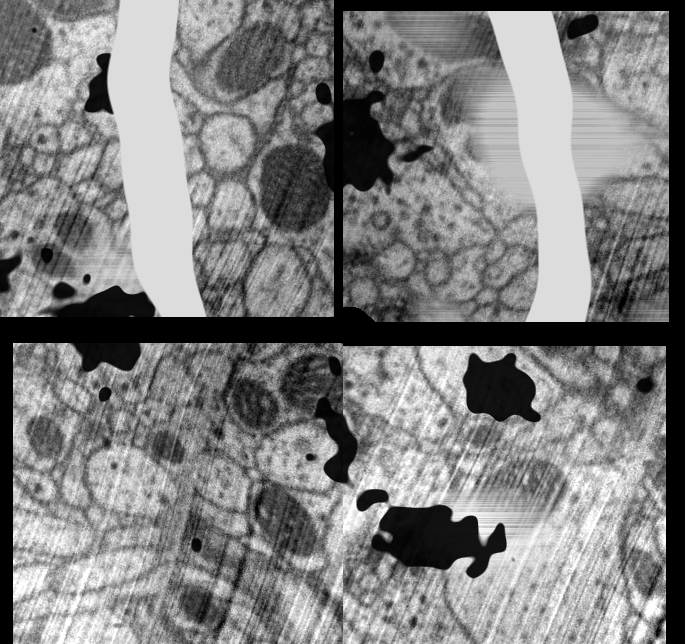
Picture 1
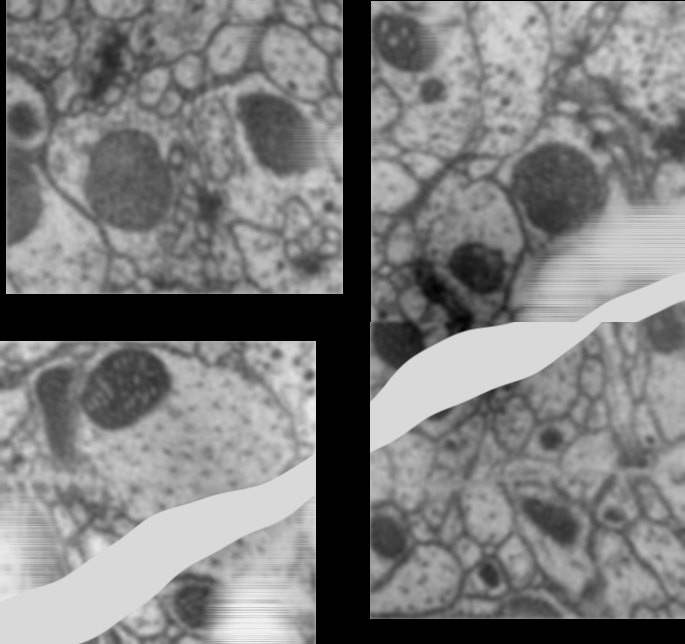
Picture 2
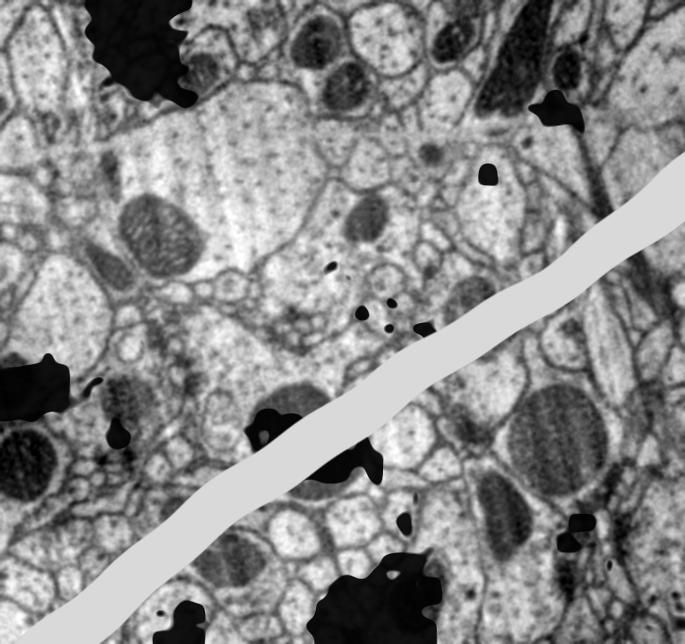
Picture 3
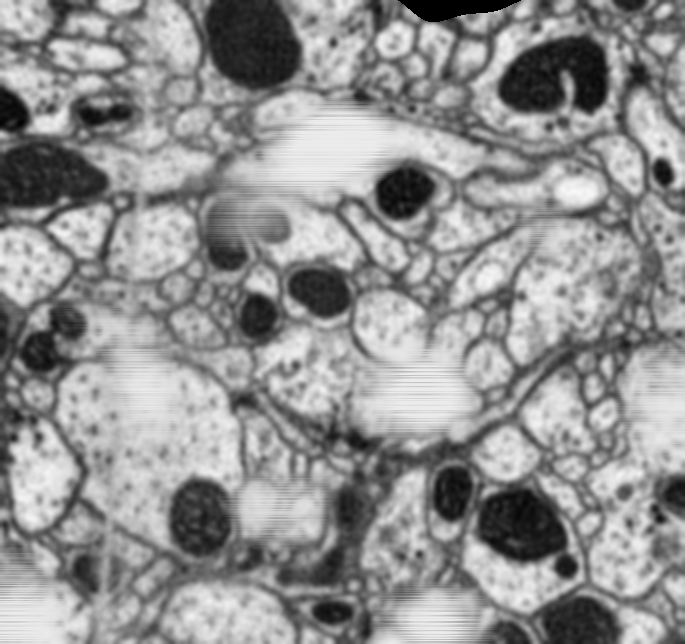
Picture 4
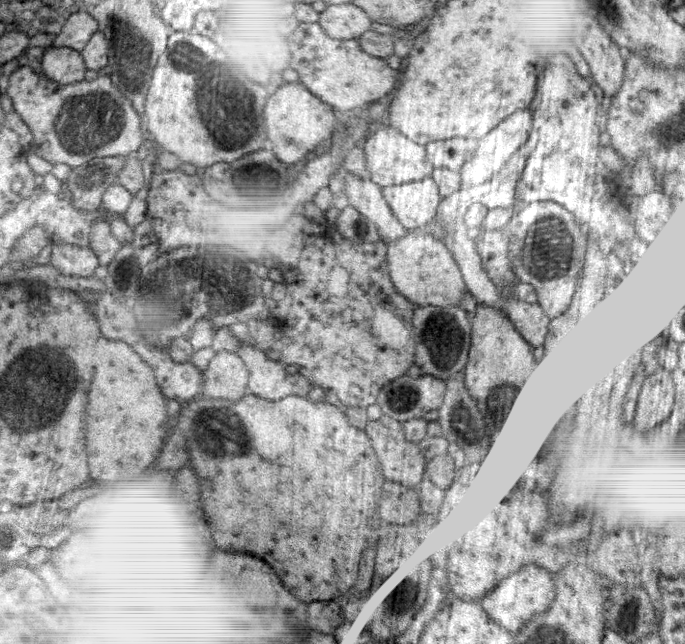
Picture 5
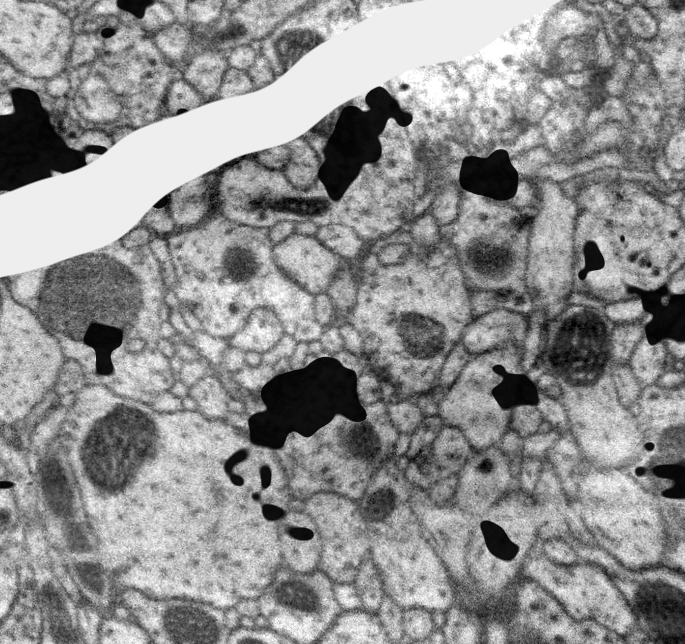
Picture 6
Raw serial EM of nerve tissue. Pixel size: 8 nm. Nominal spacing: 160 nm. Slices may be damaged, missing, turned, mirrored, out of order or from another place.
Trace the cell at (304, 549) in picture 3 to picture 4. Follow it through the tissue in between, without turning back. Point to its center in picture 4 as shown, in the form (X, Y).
(506, 455)

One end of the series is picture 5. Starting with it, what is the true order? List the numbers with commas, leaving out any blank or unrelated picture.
5, 4, 1, 3, 2, 6

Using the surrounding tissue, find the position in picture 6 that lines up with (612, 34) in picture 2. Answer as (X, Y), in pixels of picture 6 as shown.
(544, 98)

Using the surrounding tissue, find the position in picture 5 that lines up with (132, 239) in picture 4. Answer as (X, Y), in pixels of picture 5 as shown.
(493, 552)

